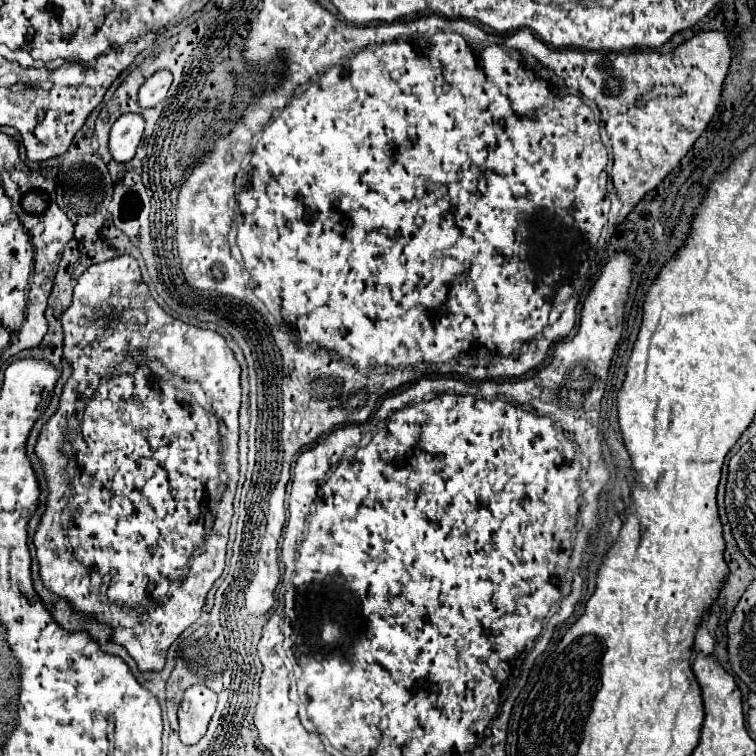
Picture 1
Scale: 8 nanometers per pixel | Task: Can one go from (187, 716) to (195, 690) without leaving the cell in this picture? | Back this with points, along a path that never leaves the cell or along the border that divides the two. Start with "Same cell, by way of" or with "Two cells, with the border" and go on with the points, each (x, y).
Same cell, by way of (190, 714)

